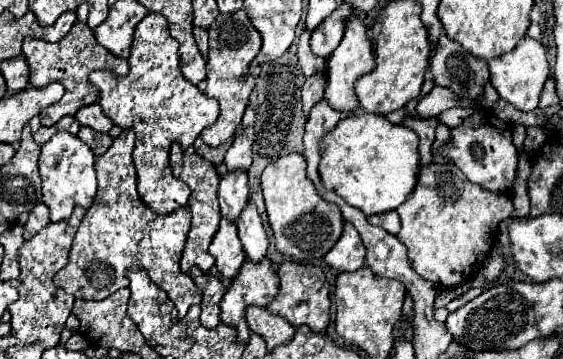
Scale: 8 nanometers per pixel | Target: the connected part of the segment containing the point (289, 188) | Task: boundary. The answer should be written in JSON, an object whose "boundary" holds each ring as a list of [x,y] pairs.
{"boundary":[[[287,154],[269,164],[261,176],[263,198],[267,206],[269,224],[273,228],[277,250],[297,262],[309,262],[323,258],[337,238],[341,238],[343,218],[337,204],[325,202],[305,176],[305,158],[301,154]]]}

